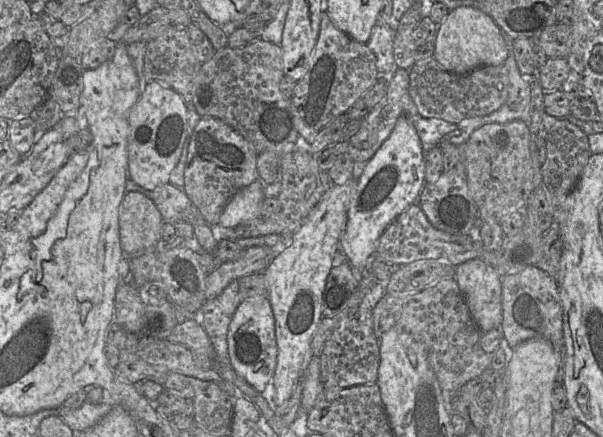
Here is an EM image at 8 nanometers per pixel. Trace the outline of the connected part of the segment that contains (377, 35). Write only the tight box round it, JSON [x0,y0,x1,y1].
[367,24,399,77]

